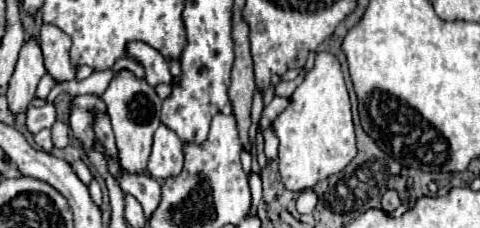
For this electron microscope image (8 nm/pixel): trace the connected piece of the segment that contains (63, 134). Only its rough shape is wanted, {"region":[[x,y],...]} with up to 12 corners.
{"region":[[57,121],[51,127],[55,147],[67,147],[69,125]]}

